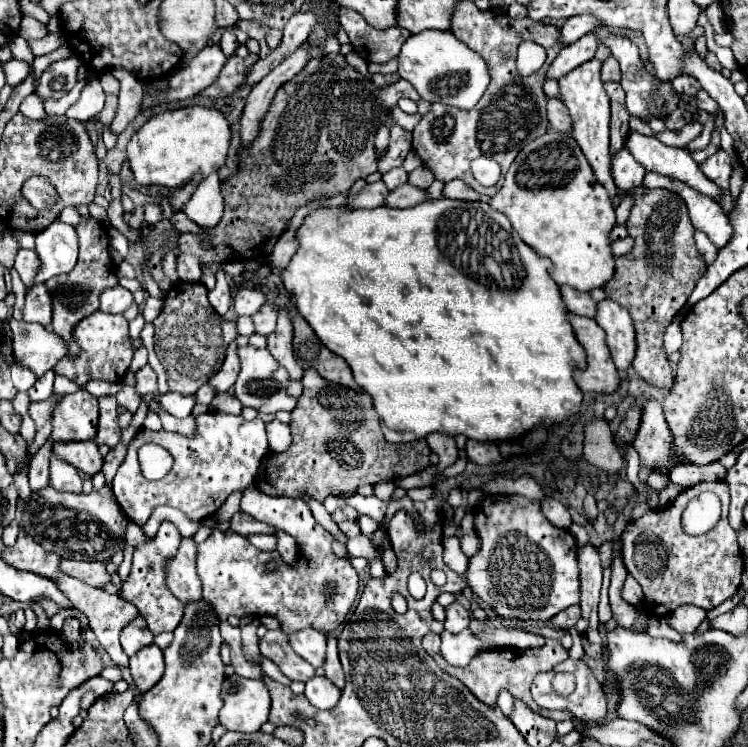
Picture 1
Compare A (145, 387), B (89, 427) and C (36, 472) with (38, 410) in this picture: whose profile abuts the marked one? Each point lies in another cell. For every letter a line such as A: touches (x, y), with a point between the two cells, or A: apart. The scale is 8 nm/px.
A: apart
B: touches (52, 417)
C: touches (41, 446)

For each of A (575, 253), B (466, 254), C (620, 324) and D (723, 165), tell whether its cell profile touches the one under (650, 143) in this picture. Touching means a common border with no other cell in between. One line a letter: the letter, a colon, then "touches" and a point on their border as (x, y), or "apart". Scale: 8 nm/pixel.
A: apart
B: apart
C: apart
D: touches (710, 179)

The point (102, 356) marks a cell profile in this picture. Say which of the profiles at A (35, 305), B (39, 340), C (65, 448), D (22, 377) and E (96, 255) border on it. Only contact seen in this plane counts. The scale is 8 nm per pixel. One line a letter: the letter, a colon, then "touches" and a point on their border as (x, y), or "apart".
A: apart
B: touches (59, 361)
C: apart
D: apart
E: touches (74, 337)

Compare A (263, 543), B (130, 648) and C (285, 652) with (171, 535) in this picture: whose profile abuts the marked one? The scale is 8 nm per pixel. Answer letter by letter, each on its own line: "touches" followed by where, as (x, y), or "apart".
A: apart
B: touches (146, 624)
C: apart

